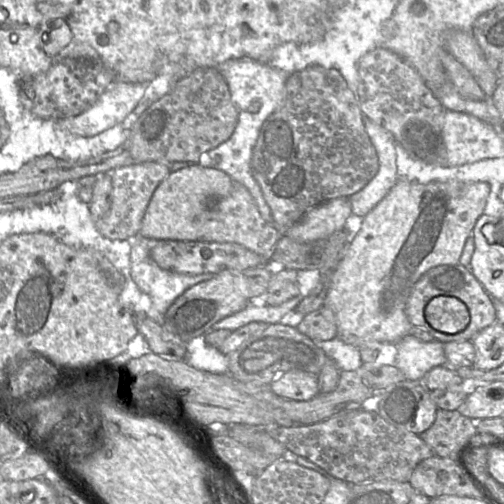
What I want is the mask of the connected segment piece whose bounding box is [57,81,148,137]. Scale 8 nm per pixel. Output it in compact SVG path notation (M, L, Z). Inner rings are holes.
M114 81L87 110L57 120L59 127L82 137L98 135L123 122L140 102L147 85Z

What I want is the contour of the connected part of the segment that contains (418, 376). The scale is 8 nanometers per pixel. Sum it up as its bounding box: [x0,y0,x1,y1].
[396,335,446,381]

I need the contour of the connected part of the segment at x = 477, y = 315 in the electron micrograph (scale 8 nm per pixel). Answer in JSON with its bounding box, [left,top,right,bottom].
[405,264,497,342]

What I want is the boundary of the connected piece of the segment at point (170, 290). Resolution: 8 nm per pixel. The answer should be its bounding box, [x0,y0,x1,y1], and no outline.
[131,235,216,326]

